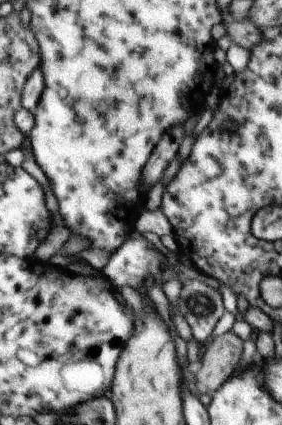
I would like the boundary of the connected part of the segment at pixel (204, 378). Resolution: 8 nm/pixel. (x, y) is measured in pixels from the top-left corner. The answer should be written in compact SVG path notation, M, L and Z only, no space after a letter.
M233 331L212 338L212 343L204 349L204 355L200 361L200 370L195 372L196 389L200 395L207 393L212 395L232 374L242 357L242 339Z

